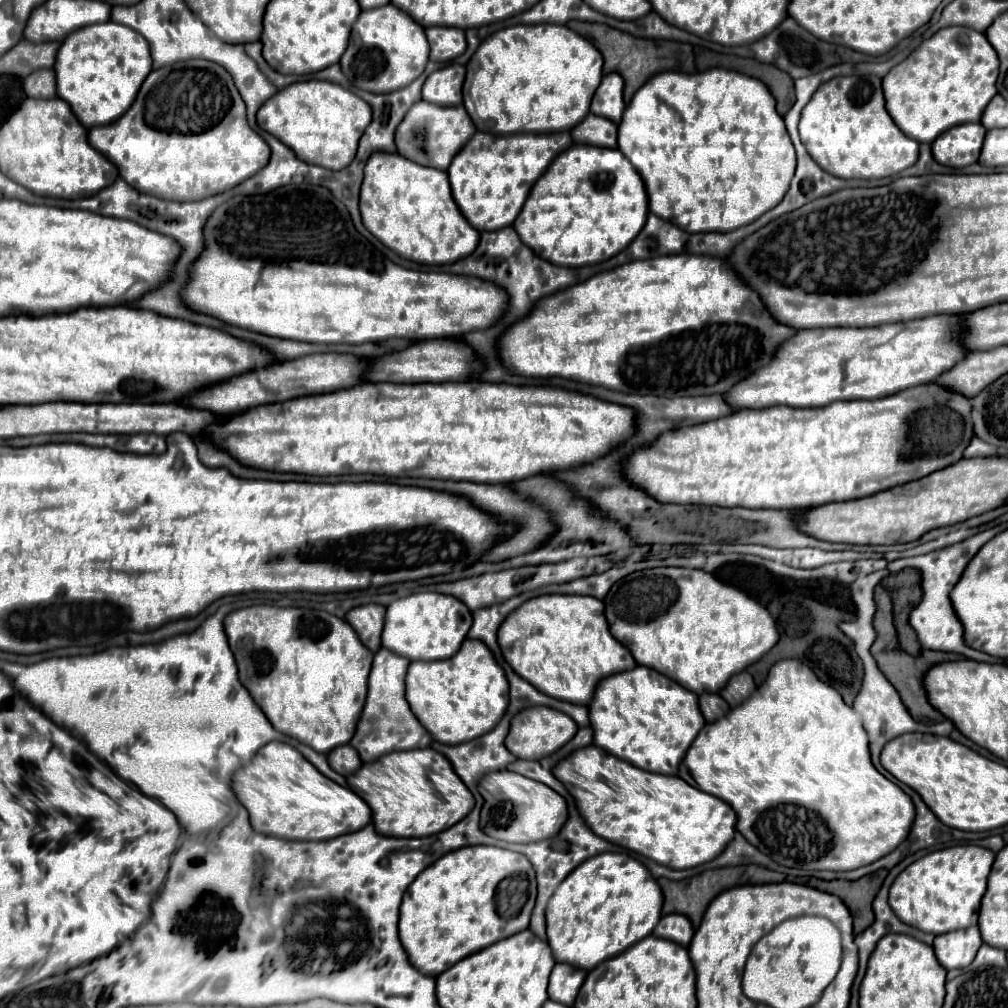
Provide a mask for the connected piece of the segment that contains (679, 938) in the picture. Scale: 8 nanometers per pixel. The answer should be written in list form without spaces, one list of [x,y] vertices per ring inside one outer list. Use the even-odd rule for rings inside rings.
[[[673,913],[673,915],[665,915],[659,919],[659,923],[653,929],[653,935],[687,947],[691,943],[691,937],[693,937],[693,925],[685,915]]]

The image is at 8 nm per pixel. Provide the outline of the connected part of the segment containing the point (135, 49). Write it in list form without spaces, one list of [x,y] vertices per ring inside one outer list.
[[[113,21],[89,25],[71,33],[57,53],[57,95],[71,105],[73,113],[87,129],[107,125],[131,107],[131,101],[135,101],[139,85],[149,71],[149,45],[139,33],[115,25]]]

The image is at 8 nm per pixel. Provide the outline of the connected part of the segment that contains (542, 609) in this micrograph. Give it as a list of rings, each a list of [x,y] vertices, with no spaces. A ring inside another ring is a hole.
[[[541,595],[525,601],[503,621],[499,645],[517,675],[541,693],[575,705],[589,705],[601,679],[637,667],[629,649],[611,637],[603,601],[589,595]]]

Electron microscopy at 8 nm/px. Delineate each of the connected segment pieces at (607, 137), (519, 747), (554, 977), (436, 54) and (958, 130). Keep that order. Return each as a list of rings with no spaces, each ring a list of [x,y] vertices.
[[[589,113],[575,129],[571,129],[575,143],[587,143],[595,147],[617,147],[617,125],[605,117]]]
[[[529,707],[519,711],[513,719],[511,719],[511,729],[509,735],[505,739],[507,749],[517,757],[517,759],[543,759],[549,757],[551,753],[555,753],[557,749],[561,749],[565,743],[569,743],[573,739],[573,735],[577,733],[577,723],[551,707]]]
[[[557,963],[549,977],[549,989],[547,989],[549,999],[559,1001],[567,1007],[573,1007],[577,991],[583,985],[585,977],[587,977],[587,971],[567,965],[567,963]]]
[[[429,27],[427,39],[431,45],[431,61],[451,61],[465,53],[467,39],[463,29],[455,27]]]
[[[981,123],[957,125],[955,129],[947,129],[947,133],[937,137],[937,141],[931,145],[933,157],[937,163],[947,167],[967,167],[977,161],[983,139],[985,127]]]

